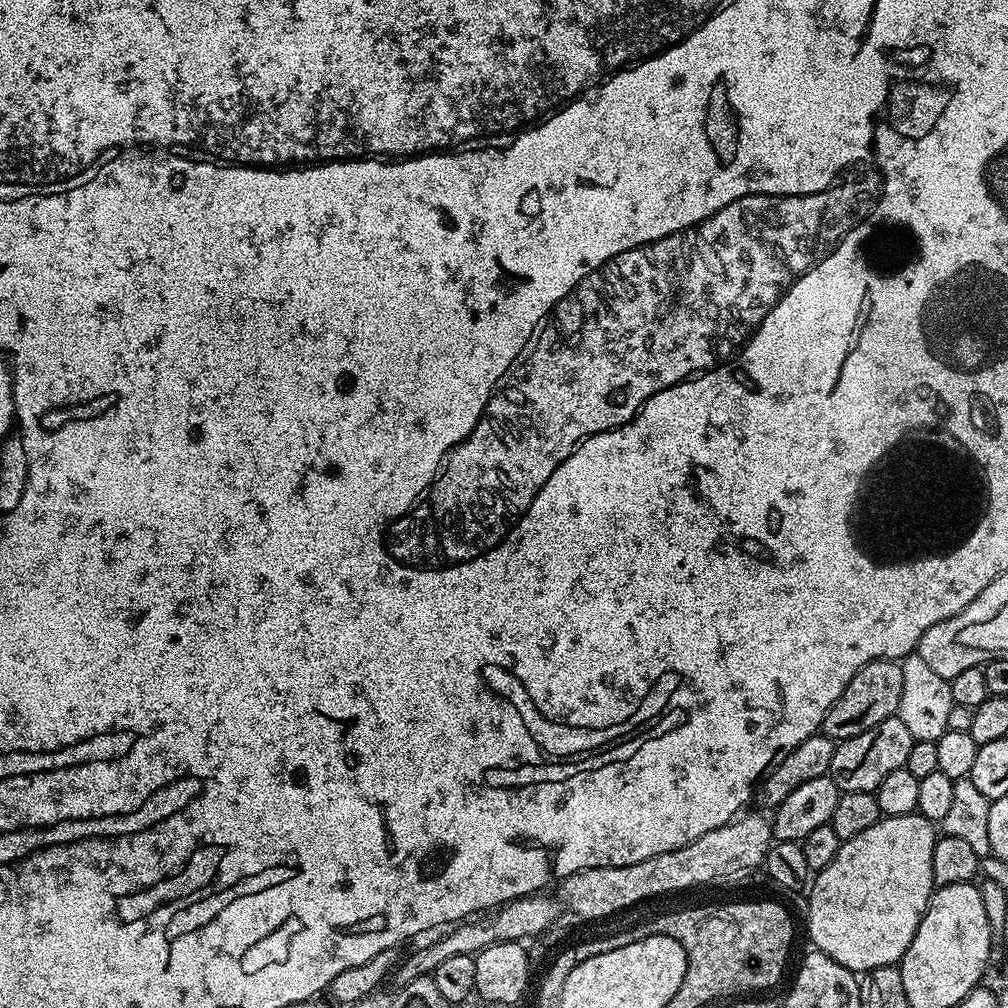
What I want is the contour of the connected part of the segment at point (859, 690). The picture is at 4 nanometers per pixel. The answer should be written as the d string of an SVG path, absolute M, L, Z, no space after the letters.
M875 660L862 666L854 674L854 678L850 678L850 686L842 690L838 702L830 706L822 725L823 734L835 742L849 740L862 734L862 730L870 730L878 726L878 722L897 715L902 682L902 670L895 660Z

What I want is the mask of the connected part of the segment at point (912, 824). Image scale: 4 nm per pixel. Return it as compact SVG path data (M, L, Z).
M913 814L910 816L884 816L877 824L870 826L870 830L865 830L863 834L858 834L858 838L850 838L841 843L838 854L834 854L834 862L826 866L818 873L815 873L810 887L807 889L808 896L808 936L812 939L811 947L818 952L824 952L834 962L846 966L857 974L867 974L882 966L899 965L900 959L906 954L918 926L922 922L924 912L928 908L928 903L932 901L934 891L934 881L932 879L932 863L934 862L934 846L938 839L938 832L934 829L933 821L927 820L922 815Z

